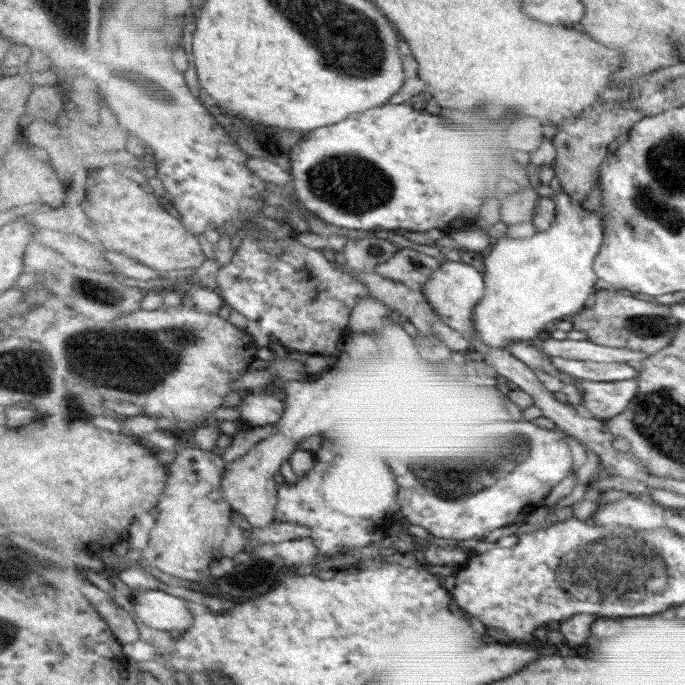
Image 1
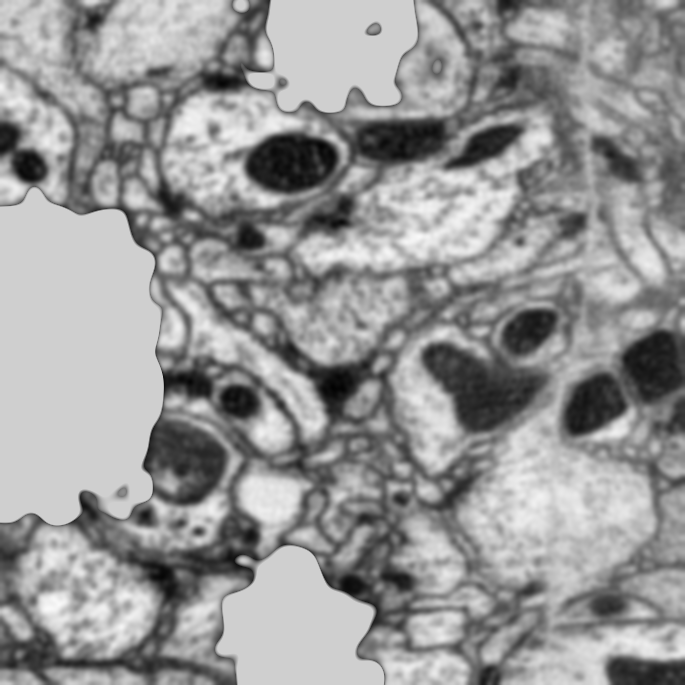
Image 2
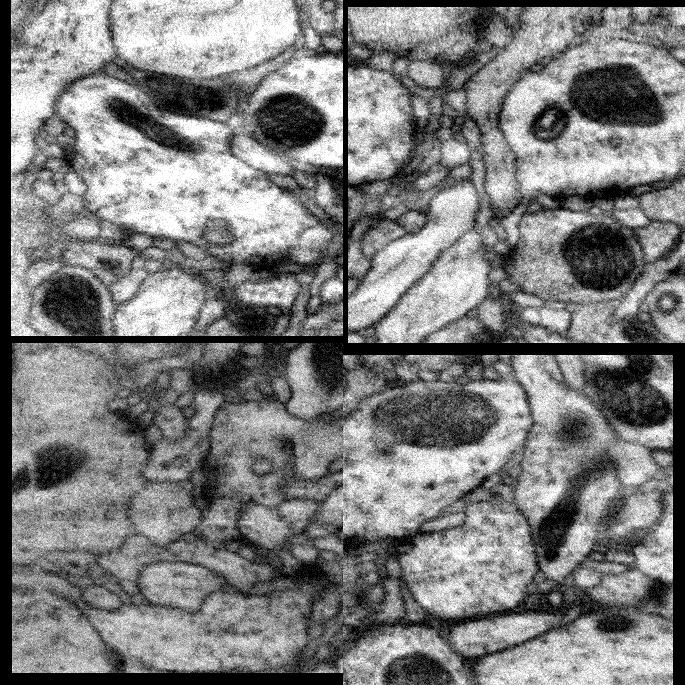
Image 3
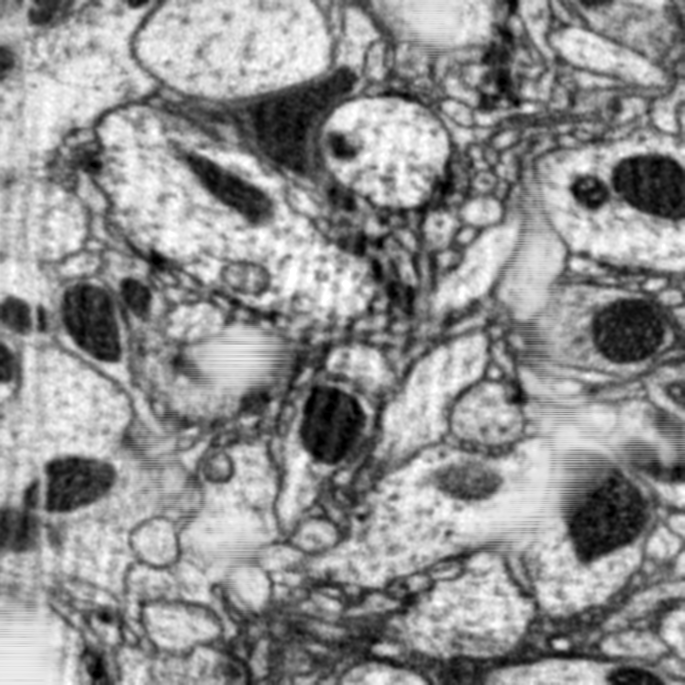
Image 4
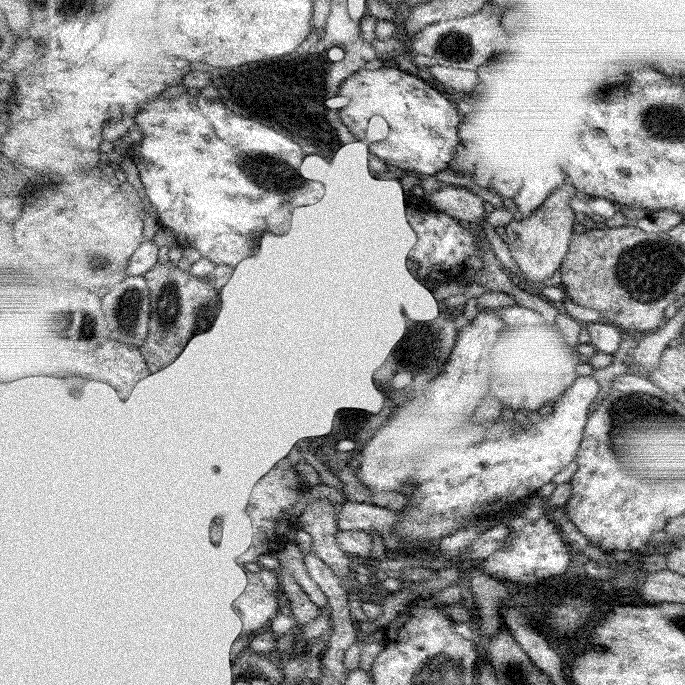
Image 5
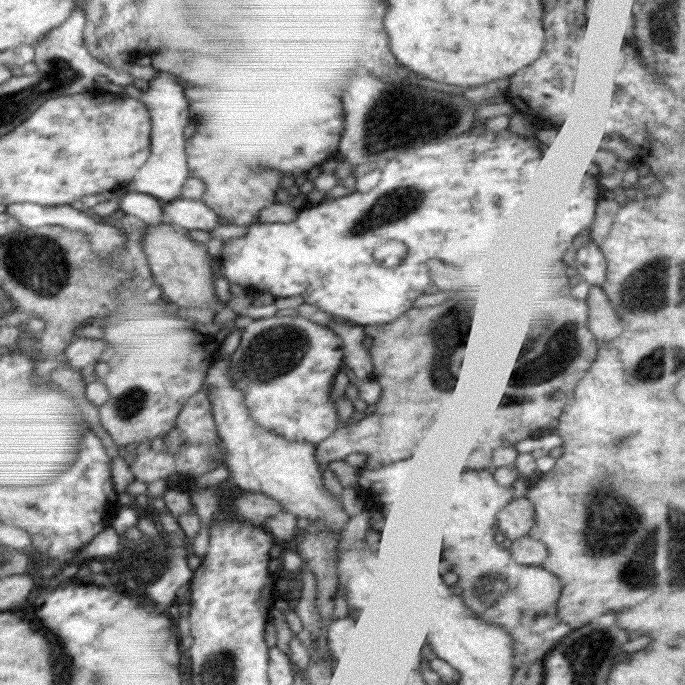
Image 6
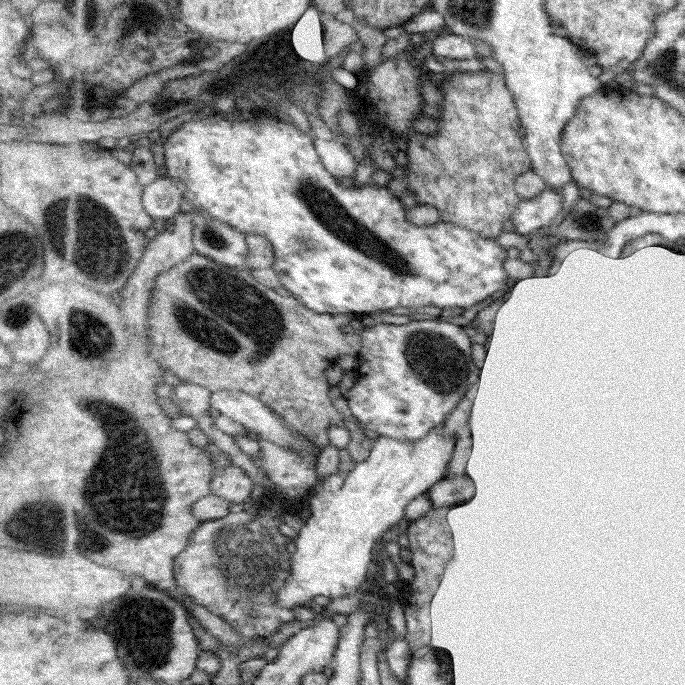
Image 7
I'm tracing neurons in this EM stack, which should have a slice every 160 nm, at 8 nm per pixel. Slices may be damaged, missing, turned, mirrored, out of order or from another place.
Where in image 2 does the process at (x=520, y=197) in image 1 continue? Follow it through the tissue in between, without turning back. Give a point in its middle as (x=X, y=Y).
(x=134, y=198)

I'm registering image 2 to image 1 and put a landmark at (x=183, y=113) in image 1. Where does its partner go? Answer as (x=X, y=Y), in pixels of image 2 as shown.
(x=481, y=141)

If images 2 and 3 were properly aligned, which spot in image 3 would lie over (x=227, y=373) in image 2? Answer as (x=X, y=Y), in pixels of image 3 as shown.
(x=360, y=337)

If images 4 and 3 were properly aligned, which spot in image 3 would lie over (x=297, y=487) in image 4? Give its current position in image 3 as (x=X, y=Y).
(x=312, y=441)

